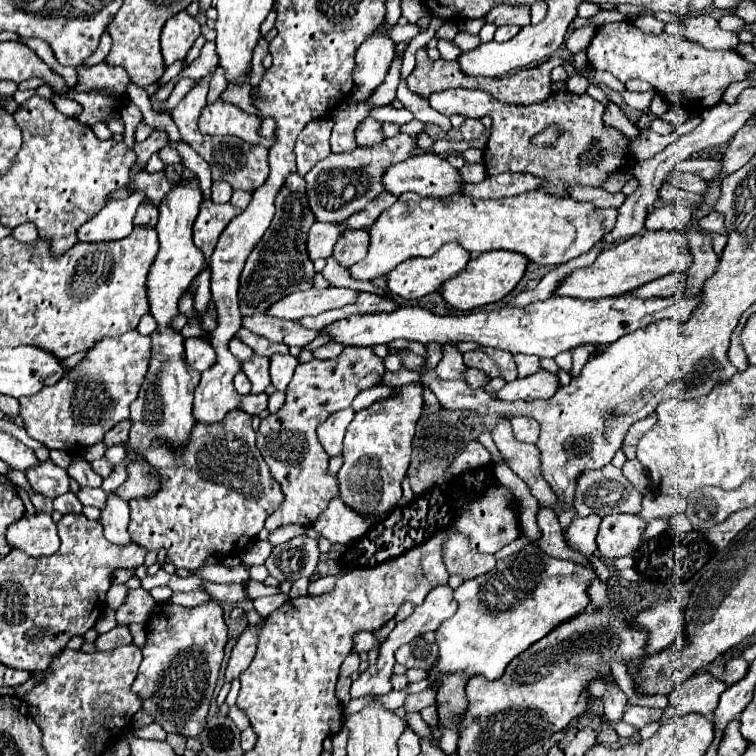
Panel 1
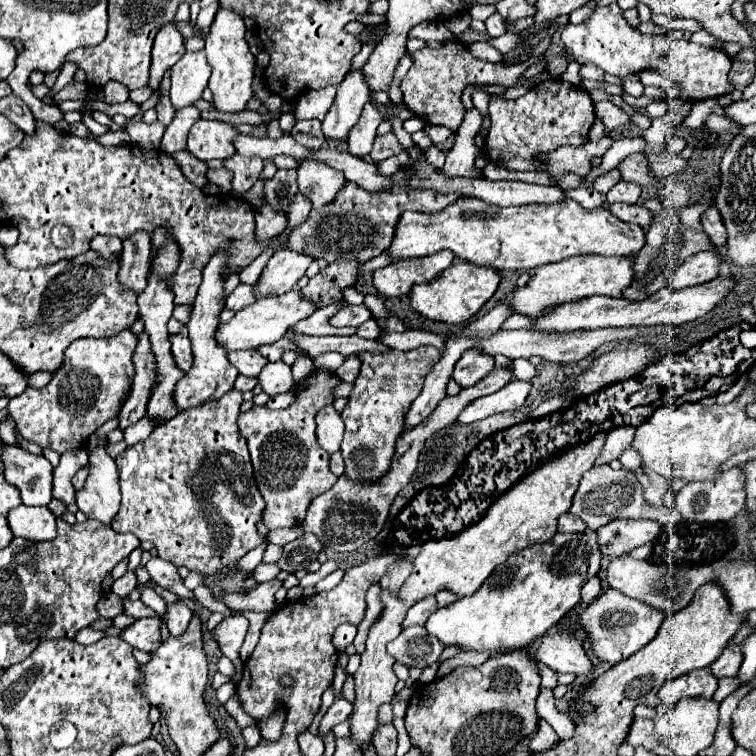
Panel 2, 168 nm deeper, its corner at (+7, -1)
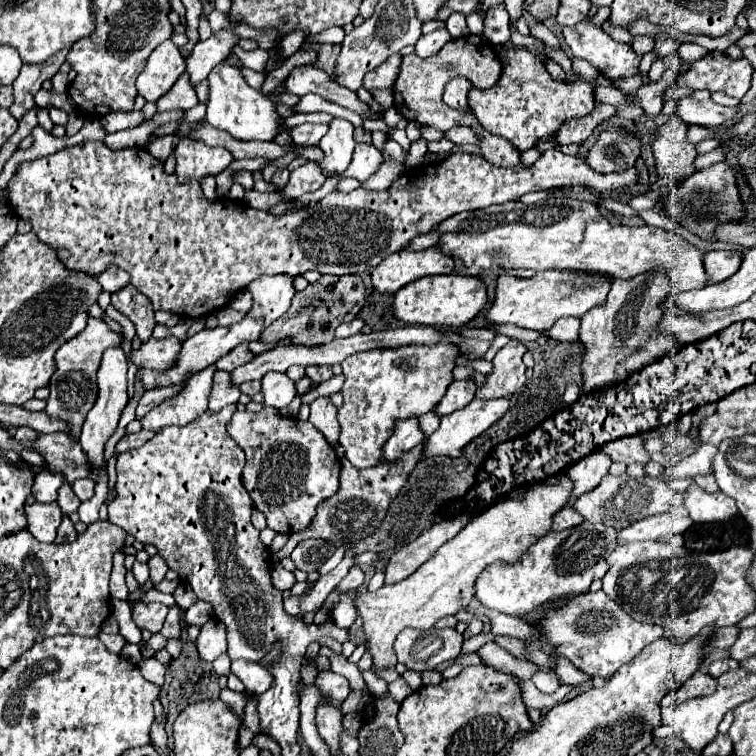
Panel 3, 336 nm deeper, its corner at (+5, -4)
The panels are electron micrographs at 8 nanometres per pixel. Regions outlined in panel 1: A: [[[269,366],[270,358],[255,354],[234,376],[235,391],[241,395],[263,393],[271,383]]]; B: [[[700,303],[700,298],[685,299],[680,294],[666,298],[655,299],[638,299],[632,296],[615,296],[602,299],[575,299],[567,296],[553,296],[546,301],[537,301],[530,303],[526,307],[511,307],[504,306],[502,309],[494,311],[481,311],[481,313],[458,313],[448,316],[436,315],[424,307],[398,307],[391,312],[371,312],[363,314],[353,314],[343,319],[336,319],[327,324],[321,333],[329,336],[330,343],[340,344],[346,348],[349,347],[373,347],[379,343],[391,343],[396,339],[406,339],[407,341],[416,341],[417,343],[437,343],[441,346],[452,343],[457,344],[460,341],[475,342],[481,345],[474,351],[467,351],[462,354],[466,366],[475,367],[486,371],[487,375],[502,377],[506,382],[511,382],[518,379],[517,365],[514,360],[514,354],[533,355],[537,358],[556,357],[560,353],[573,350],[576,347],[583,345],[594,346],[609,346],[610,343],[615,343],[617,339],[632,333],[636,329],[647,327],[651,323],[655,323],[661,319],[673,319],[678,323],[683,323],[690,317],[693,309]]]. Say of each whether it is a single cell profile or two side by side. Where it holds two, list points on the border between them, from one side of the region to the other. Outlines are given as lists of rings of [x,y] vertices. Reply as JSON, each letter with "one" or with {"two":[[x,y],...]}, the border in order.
{"A":{"two":[[242,369],[250,383],[250,393]]},"B":{"two":[[481,347],[503,348],[514,353]]}}

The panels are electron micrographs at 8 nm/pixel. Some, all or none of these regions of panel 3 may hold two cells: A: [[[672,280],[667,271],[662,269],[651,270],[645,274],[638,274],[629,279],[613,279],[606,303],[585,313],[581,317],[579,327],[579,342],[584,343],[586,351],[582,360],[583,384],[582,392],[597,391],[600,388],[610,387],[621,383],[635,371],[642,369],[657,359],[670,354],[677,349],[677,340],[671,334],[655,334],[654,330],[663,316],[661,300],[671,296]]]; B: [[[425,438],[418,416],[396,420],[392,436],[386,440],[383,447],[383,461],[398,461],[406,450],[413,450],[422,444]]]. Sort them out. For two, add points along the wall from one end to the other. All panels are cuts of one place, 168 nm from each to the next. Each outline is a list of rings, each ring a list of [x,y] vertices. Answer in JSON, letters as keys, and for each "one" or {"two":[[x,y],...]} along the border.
{"A":"one","B":"one"}

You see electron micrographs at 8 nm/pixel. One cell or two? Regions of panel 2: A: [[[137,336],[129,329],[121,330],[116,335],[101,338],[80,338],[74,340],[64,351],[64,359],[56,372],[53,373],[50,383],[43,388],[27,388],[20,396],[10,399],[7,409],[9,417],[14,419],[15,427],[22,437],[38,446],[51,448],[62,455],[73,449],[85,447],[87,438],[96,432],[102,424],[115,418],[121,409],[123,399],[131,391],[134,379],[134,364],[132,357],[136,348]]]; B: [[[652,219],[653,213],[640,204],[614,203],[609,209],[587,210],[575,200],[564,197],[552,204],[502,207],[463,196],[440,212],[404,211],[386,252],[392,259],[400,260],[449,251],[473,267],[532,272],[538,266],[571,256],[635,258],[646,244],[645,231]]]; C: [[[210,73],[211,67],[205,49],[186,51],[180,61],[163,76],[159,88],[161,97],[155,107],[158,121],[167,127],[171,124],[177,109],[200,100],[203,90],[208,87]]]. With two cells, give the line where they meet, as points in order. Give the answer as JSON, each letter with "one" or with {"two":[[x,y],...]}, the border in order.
{"A":"one","B":{"two":[[609,208],[614,215],[623,221],[635,223],[644,231]]},"C":{"two":[[168,74],[168,98],[176,109]]}}

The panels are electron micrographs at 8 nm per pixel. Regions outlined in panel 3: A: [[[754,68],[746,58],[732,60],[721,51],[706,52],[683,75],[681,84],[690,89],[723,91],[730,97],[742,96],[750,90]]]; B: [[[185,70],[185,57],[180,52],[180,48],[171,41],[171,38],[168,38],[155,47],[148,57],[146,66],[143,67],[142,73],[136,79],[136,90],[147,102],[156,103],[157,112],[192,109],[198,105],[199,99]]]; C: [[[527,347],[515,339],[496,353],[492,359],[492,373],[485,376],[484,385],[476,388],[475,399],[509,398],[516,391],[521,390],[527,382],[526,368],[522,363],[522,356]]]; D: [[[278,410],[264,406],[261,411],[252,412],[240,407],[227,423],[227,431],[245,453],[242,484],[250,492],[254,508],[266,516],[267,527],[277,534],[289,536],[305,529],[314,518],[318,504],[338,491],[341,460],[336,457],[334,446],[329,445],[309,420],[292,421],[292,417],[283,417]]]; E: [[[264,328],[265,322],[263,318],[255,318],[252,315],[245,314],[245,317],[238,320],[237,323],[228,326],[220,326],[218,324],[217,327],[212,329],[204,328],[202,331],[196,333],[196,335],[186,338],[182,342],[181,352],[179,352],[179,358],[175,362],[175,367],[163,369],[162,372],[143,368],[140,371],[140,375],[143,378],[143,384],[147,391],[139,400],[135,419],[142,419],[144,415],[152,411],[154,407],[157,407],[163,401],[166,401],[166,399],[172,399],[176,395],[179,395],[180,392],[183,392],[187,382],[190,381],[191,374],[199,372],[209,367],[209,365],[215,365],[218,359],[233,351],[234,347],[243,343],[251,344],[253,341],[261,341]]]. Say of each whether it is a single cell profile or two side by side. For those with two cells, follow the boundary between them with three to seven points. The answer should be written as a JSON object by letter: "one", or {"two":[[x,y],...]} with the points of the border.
{"A":"one","B":{"two":[[184,73],[170,87],[155,102]]},"C":"one","D":"one","E":{"two":[[189,377],[185,377],[174,385],[159,386],[147,390]]}}

